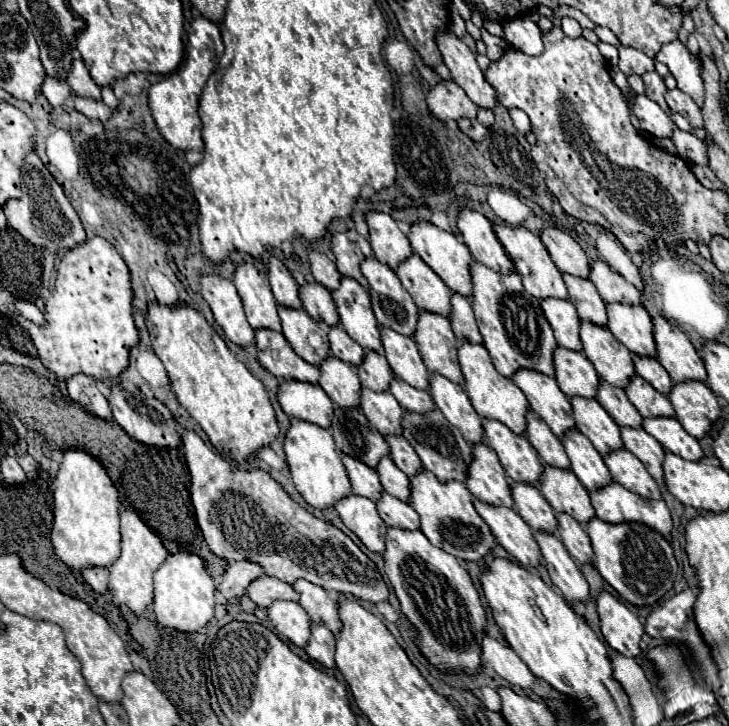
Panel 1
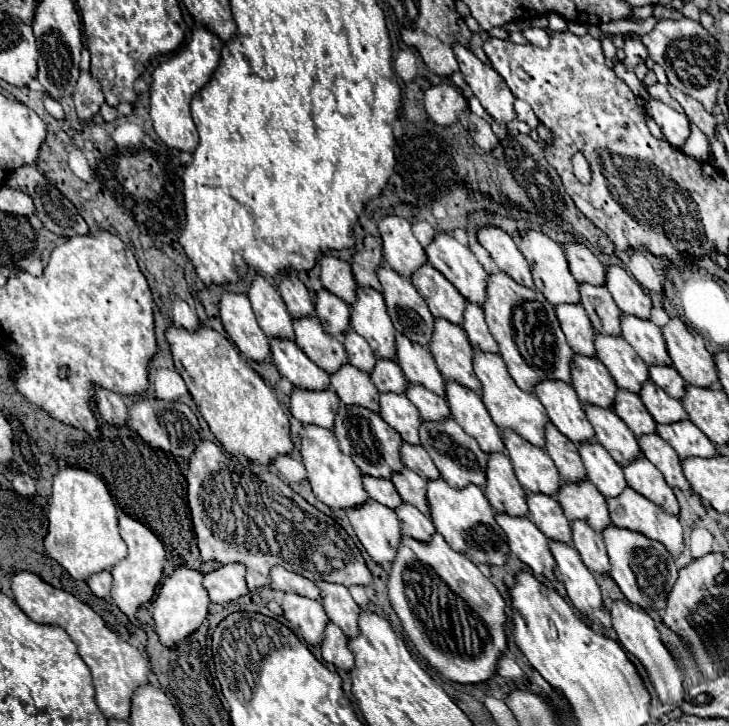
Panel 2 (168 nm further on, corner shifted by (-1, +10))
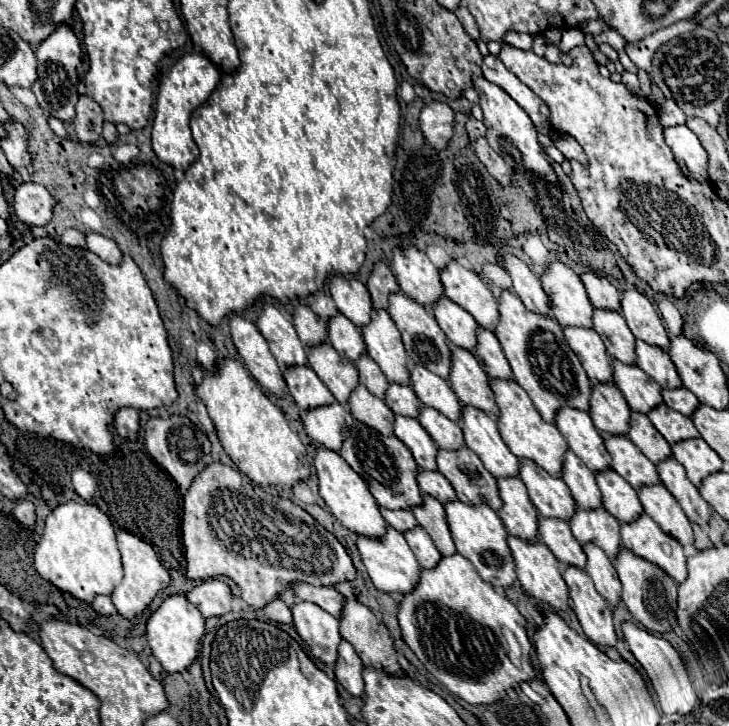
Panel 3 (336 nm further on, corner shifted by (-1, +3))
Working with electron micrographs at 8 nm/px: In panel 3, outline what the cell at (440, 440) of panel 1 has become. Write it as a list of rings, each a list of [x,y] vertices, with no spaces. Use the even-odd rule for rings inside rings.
[[[439,450],[437,466],[439,472],[455,488],[457,498],[461,502],[487,504],[493,510],[499,510],[503,506],[503,500],[499,498],[497,480],[485,470],[473,450]]]

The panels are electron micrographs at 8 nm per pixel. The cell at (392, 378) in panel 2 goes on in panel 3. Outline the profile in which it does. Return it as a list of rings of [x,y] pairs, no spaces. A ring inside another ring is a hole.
[[[389,384],[389,390],[385,394],[385,404],[399,416],[419,418],[421,402],[419,402],[419,398],[415,396],[415,392],[409,386]]]

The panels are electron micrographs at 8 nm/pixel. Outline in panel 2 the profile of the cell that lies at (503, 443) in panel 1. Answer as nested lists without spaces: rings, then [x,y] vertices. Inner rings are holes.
[[[503,429],[501,433],[519,483],[527,491],[555,495],[561,479],[553,459],[545,453],[545,449],[531,445],[513,429]]]

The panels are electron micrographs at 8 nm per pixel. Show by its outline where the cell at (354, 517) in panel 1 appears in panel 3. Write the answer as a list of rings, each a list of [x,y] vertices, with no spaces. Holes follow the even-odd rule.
[[[387,526],[387,534],[383,540],[371,540],[371,538],[365,538],[365,536],[359,536],[357,540],[357,548],[361,552],[361,560],[367,568],[367,574],[373,582],[373,586],[381,592],[387,592],[387,594],[409,594],[417,582],[419,582],[419,574],[421,574],[421,566],[415,558],[415,554],[411,552],[409,544],[405,542],[403,534],[397,532],[395,528]]]

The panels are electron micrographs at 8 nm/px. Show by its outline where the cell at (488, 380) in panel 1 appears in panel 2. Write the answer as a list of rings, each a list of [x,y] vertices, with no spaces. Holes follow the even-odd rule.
[[[475,351],[473,355],[473,367],[475,367],[475,375],[481,381],[481,399],[491,415],[491,419],[495,421],[495,425],[499,429],[513,429],[515,433],[519,433],[523,439],[527,439],[529,443],[543,447],[545,445],[545,435],[543,435],[543,427],[549,421],[549,417],[545,417],[545,407],[541,405],[541,401],[529,393],[517,387],[517,383],[509,377],[505,363],[501,361],[501,357],[497,353],[487,353],[487,351]]]

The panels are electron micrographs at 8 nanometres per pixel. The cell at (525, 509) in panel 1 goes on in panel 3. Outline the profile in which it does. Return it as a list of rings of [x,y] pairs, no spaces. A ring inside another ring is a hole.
[[[541,518],[539,520],[539,538],[549,546],[549,550],[555,554],[555,558],[561,560],[565,566],[575,566],[579,570],[585,570],[587,558],[585,558],[581,544],[573,536],[569,522]]]

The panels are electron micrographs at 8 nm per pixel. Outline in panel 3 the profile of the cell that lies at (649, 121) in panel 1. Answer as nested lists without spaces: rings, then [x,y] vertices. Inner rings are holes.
[[[687,126],[665,128],[665,140],[687,178],[697,182],[711,182],[707,172],[707,152]]]

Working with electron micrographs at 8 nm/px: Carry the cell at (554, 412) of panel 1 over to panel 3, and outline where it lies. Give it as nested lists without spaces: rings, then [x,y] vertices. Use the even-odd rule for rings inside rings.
[[[563,408],[555,418],[555,426],[589,470],[597,474],[611,468],[611,456],[587,412]]]

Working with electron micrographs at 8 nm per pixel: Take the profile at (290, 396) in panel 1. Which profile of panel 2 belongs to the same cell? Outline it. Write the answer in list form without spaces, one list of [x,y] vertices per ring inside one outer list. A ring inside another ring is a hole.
[[[293,387],[289,395],[289,411],[301,423],[333,429],[333,417],[339,409],[339,397],[331,389],[309,391]]]

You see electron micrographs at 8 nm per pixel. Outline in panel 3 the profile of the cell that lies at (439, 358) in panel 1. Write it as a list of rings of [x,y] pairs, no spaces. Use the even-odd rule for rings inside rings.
[[[453,348],[453,368],[449,382],[453,392],[465,406],[473,406],[483,410],[485,414],[499,416],[493,390],[489,388],[489,376],[469,350]]]

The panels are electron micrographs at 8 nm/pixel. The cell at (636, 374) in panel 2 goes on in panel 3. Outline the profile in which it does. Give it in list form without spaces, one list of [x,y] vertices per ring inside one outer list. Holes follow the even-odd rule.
[[[613,360],[613,376],[615,376],[615,386],[623,392],[633,412],[647,414],[663,404],[661,388],[657,388],[657,384],[653,384],[653,380],[649,380],[649,376],[641,372],[641,368]]]

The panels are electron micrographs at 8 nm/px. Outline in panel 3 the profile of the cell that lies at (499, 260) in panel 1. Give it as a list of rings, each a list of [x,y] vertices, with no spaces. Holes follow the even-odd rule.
[[[507,254],[507,256],[503,256],[503,266],[509,272],[509,276],[513,280],[515,294],[521,298],[521,302],[535,314],[551,316],[549,298],[543,292],[539,278],[527,268],[527,264],[523,264],[517,256]]]

